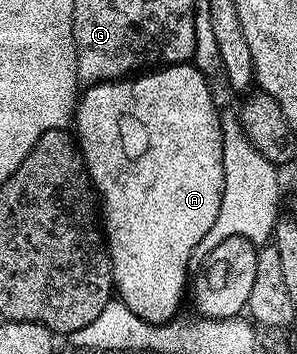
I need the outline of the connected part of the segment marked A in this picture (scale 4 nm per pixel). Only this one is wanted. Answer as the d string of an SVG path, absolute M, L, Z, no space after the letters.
M180 62L176 66L161 66L137 73L135 76L122 78L114 82L93 82L88 90L79 95L74 111L74 137L79 145L80 153L84 156L84 165L88 168L88 177L98 195L102 207L102 229L106 235L108 255L112 261L112 280L119 301L126 303L130 312L134 312L144 322L153 324L168 324L173 321L180 301L185 301L186 287L190 282L188 265L192 262L192 254L198 251L202 236L210 232L214 220L218 220L218 208L222 208L222 128L220 127L221 111L216 110L216 102L212 99L212 90L208 87L209 79L204 71L195 64Z

